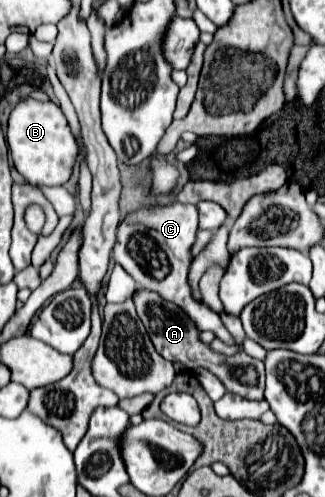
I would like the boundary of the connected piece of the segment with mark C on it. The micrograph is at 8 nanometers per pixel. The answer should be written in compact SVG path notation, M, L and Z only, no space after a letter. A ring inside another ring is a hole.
M174 204L166 208L150 208L130 214L118 228L118 242L114 246L114 260L136 280L140 288L158 292L164 300L176 302L184 312L198 324L200 330L212 330L216 338L224 340L226 344L234 344L234 336L226 330L220 316L212 312L204 302L192 296L192 288L188 282L188 272L192 264L192 246L198 232L198 208L194 204ZM134 234L144 234L150 244L154 244L154 252L166 252L166 256L130 256L128 244Z

